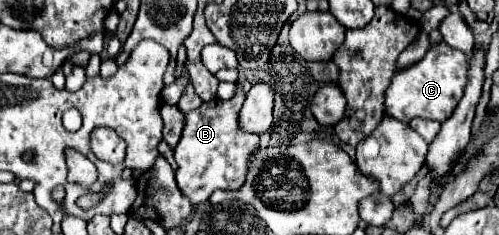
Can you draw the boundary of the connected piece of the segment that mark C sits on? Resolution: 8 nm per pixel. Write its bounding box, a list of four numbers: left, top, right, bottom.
[385,43,469,123]

